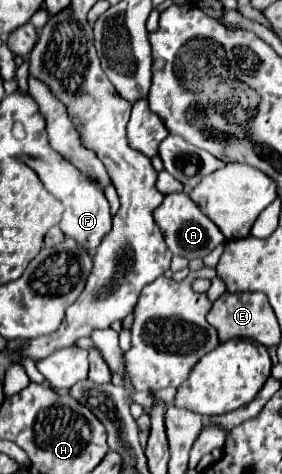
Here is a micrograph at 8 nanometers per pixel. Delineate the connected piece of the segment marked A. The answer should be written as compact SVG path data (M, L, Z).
M185 191L165 195L163 203L153 211L153 219L159 225L169 251L173 255L181 255L181 257L185 257L189 261L191 259L197 259L197 257L203 259L217 245L221 245L225 241L225 237L221 235L219 227L201 213L201 209L193 203L193 199L189 197L189 193L185 193Z

